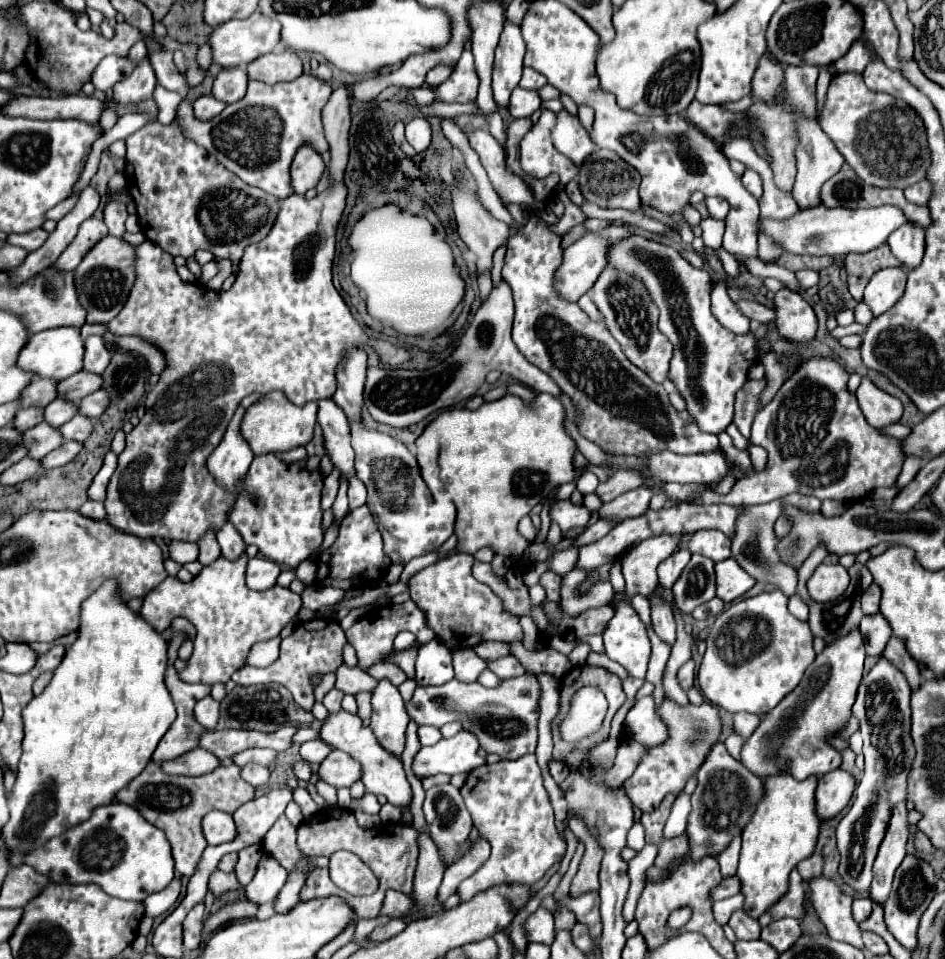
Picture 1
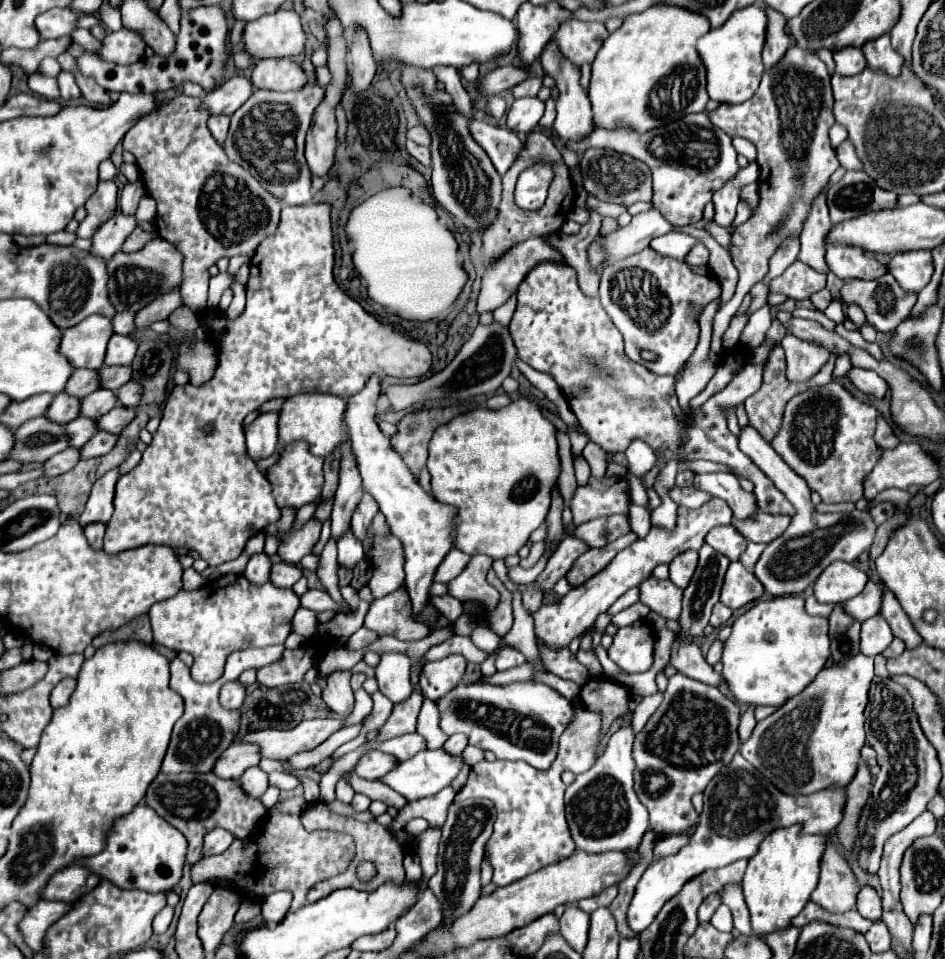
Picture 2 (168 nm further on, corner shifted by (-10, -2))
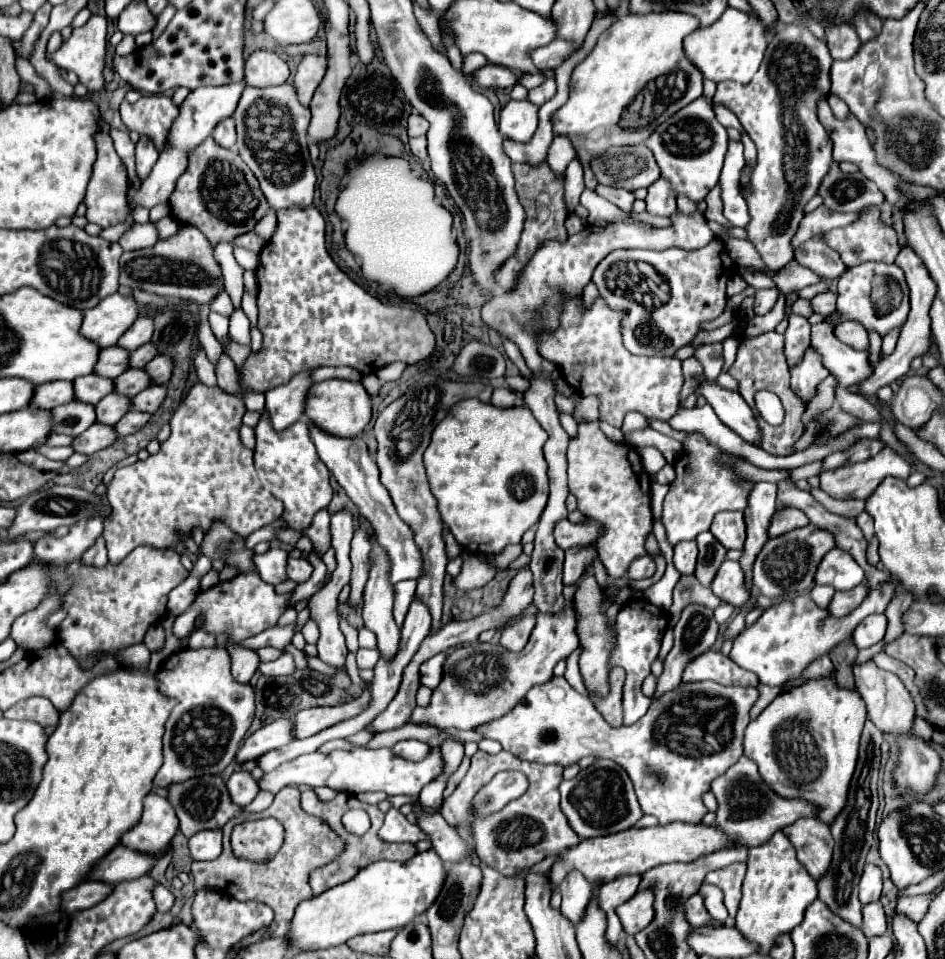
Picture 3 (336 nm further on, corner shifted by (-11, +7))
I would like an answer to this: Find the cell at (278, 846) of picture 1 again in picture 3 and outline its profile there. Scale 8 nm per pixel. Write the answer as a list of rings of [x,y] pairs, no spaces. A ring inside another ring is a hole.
[[[284,788],[276,794],[272,806],[268,806],[262,812],[256,814],[236,814],[230,822],[224,824],[224,850],[218,858],[210,862],[192,862],[192,878],[196,888],[214,888],[220,890],[236,900],[254,900],[270,906],[274,910],[274,920],[276,922],[290,922],[294,916],[294,908],[302,902],[312,898],[312,890],[308,886],[308,874],[310,870],[316,870],[320,866],[330,864],[332,860],[342,854],[346,842],[330,830],[328,822],[322,818],[310,816],[300,808],[300,790],[298,788]],[[260,818],[276,818],[284,830],[284,844],[280,850],[274,854],[274,858],[264,860],[264,862],[252,862],[246,858],[236,858],[230,846],[230,834],[236,824],[248,822],[248,820],[260,820]]]

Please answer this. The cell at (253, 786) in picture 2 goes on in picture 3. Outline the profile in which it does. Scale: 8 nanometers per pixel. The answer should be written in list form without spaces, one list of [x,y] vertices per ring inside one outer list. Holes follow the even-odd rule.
[[[238,770],[230,776],[230,780],[226,782],[228,790],[230,790],[230,798],[234,798],[234,804],[240,804],[240,806],[246,806],[250,804],[256,794],[258,794],[258,780],[252,778],[250,772],[244,772],[244,770]]]

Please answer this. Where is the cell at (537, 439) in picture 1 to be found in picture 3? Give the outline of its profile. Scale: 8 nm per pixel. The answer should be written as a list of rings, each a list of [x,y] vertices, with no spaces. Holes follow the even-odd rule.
[[[478,398],[454,404],[446,418],[432,432],[432,442],[424,452],[430,490],[438,500],[442,522],[452,530],[456,542],[474,554],[500,554],[508,544],[520,544],[522,534],[538,522],[548,502],[546,460],[542,446],[548,434],[536,422],[528,406],[496,408]]]

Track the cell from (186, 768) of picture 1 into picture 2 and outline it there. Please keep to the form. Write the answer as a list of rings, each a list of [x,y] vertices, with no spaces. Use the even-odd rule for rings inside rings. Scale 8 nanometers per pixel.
[[[233,743],[221,759],[215,763],[213,773],[221,779],[239,779],[249,767],[259,765],[261,753],[257,753],[255,743]]]

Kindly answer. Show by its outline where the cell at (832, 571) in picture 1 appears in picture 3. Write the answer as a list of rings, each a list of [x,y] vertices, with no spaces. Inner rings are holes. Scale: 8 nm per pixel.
[[[840,548],[830,550],[816,572],[816,584],[826,584],[834,590],[852,590],[862,582],[862,578],[864,570],[848,552]]]

